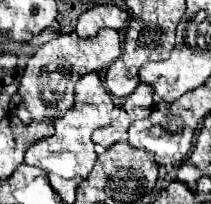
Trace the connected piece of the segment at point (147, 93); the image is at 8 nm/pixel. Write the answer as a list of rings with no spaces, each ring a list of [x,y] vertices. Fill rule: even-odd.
[[[145,83],[139,84],[132,94],[126,97],[124,111],[134,118],[147,118],[154,109],[154,90]]]

